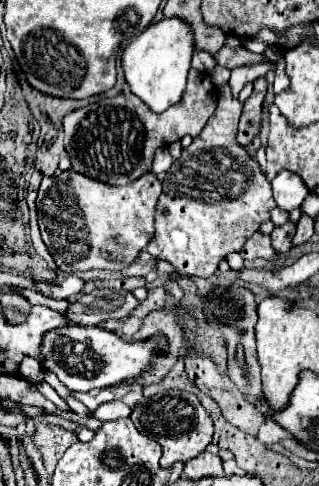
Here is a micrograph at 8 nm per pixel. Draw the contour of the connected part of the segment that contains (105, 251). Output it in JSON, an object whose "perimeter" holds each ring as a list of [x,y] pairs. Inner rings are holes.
{"perimeter":[[[70,169],[62,173],[62,181],[70,181],[70,185],[74,185],[74,197],[78,197],[78,209],[82,209],[82,221],[86,221],[90,257],[110,257],[114,265],[130,265],[154,235],[154,213],[162,193],[158,177],[148,171],[140,179],[118,187],[106,185],[92,177],[82,177],[82,173]]]}

